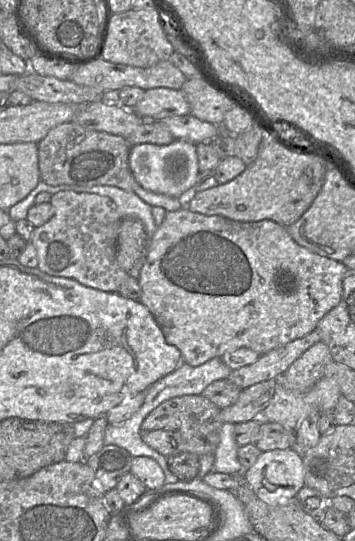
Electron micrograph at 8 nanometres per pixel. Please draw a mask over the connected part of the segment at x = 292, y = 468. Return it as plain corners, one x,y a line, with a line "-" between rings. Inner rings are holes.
295,448
274,449
262,452
248,470
242,471
256,495
269,505
287,504
296,499
305,485
303,455

